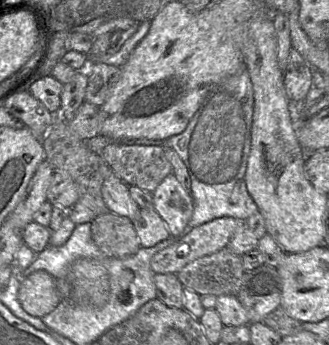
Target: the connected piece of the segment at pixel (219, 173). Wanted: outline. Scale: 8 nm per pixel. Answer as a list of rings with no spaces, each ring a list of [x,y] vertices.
[[[245,68],[218,82],[208,91],[181,134],[167,140],[138,139],[118,142],[164,146],[166,141],[177,152],[188,170],[190,193],[194,200],[194,212],[187,230],[222,217],[245,221],[258,211],[245,182],[251,150],[253,113],[253,85]]]

